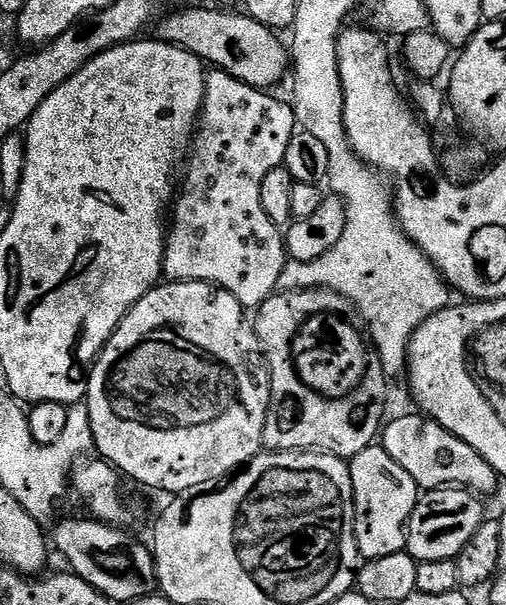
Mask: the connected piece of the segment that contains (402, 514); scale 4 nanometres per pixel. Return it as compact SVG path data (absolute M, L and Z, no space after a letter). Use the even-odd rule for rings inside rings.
M380 444L364 448L349 459L354 493L354 535L363 559L392 556L406 550L407 526L418 504L420 487Z

